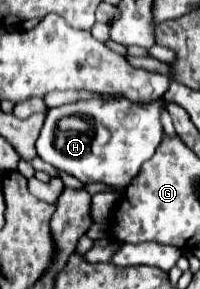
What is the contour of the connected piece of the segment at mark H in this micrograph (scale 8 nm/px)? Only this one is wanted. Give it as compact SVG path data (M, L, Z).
M80 100L50 108L36 152L48 164L70 172L80 182L102 182L112 188L126 188L140 174L140 168L162 142L160 108L164 100L150 104L122 100Z

